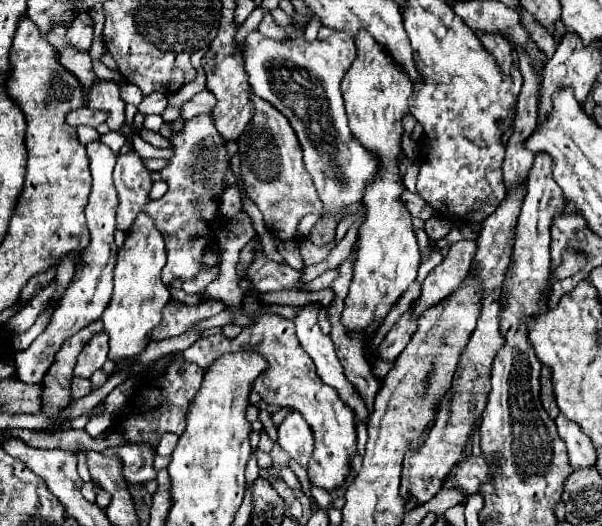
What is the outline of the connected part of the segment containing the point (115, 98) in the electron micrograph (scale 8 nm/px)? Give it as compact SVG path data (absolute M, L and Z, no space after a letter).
M97 80L95 88L89 94L89 108L107 112L107 126L109 130L121 132L127 124L125 120L125 102L119 98L119 88L115 82Z

